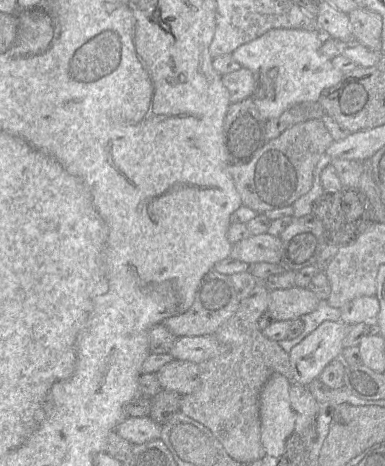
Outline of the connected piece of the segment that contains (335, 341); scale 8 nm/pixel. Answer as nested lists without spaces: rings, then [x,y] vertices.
[[[324,321],[290,352],[291,382],[307,386],[318,379],[323,369],[336,358],[342,358],[342,341],[347,324]]]

